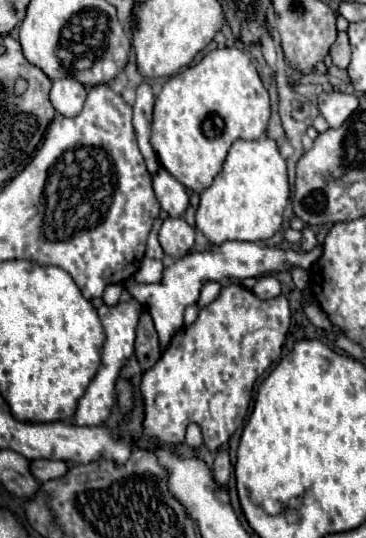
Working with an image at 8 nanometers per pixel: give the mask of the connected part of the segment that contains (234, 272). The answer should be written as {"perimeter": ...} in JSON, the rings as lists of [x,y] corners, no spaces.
{"perimeter":[[[225,242],[221,246],[215,246],[213,252],[189,252],[183,258],[175,260],[171,266],[167,266],[163,270],[163,278],[157,284],[133,284],[133,286],[127,286],[127,290],[153,316],[153,322],[155,322],[155,328],[157,328],[159,340],[161,340],[161,350],[163,350],[174,336],[175,330],[184,326],[185,308],[199,300],[199,294],[201,294],[201,288],[205,282],[229,280],[229,278],[243,280],[249,276],[259,278],[265,274],[273,274],[273,272],[281,272],[281,270],[293,270],[293,268],[309,270],[311,264],[319,256],[321,256],[321,246],[317,246],[311,252],[299,254],[295,250],[259,246],[255,242]]]}

